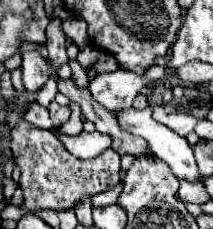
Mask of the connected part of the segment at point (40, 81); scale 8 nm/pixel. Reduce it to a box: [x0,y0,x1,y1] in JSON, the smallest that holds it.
[22,51,48,93]

